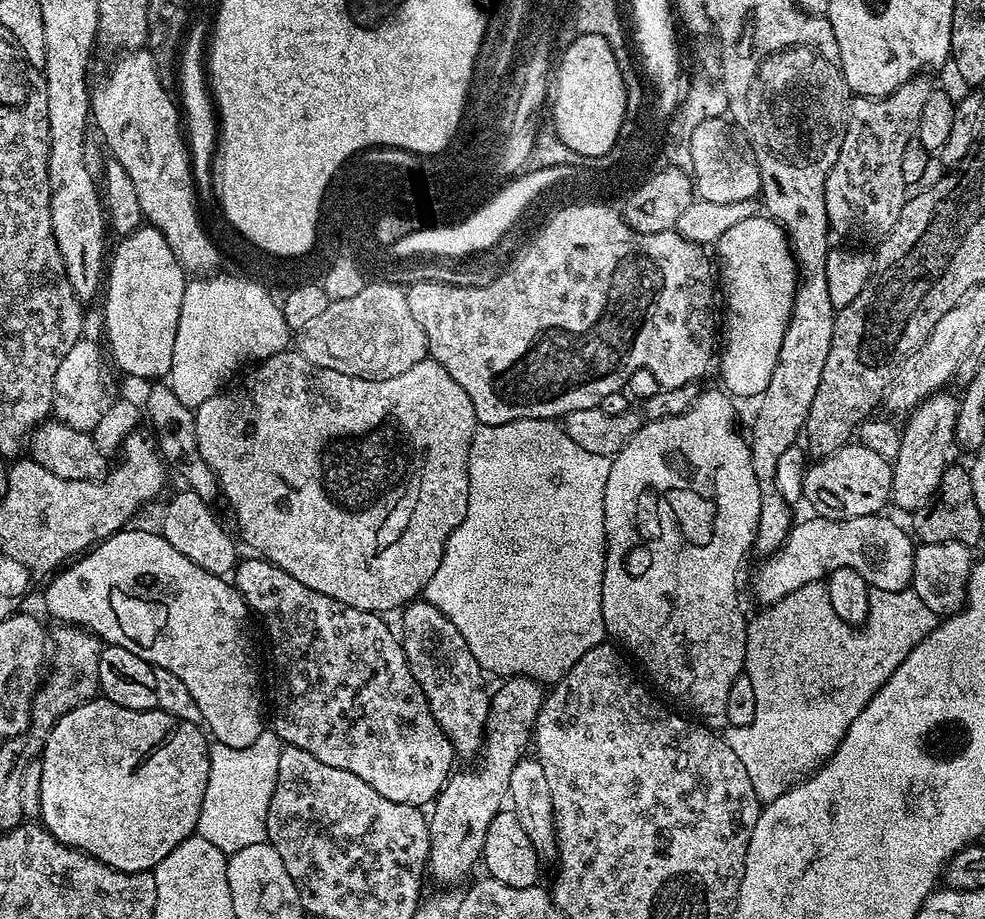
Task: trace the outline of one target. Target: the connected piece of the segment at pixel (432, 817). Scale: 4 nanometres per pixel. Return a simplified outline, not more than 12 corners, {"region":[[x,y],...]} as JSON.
{"region":[[546,688],[491,693],[476,768],[453,771],[428,816],[427,875],[477,867]]}

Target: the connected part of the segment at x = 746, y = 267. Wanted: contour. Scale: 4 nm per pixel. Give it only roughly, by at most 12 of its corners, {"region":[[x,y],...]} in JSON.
{"region":[[757,214],[718,242],[733,397],[764,395],[798,291],[798,260]]}

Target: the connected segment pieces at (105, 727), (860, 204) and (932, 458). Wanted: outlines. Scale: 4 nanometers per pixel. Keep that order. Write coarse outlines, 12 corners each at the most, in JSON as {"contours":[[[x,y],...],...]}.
{"contours":[[[103,698],[40,753],[39,823],[119,872],[196,832],[209,737]],[[911,76],[853,97],[826,178],[829,229],[892,232],[908,197],[902,157],[932,91]],[[957,397],[907,413],[891,461],[891,503],[915,510],[938,490],[956,439]]]}

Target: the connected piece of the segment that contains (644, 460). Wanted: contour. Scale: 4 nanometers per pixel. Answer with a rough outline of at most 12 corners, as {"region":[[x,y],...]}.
{"region":[[727,391],[606,478],[602,618],[728,723],[760,483]]}

